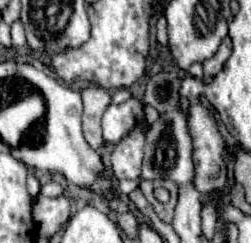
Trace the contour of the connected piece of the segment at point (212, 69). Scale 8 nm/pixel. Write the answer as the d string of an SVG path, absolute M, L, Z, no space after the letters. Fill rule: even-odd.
M224 38L222 44L220 44L220 48L218 48L218 52L204 62L204 78L212 78L212 76L216 76L222 70L224 62L228 60L228 56L232 52L232 48L226 48L226 46L230 46L228 38Z

